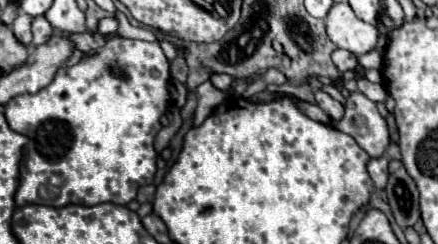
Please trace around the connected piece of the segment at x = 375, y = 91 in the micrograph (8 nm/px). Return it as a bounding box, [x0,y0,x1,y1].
[357,78,389,103]

